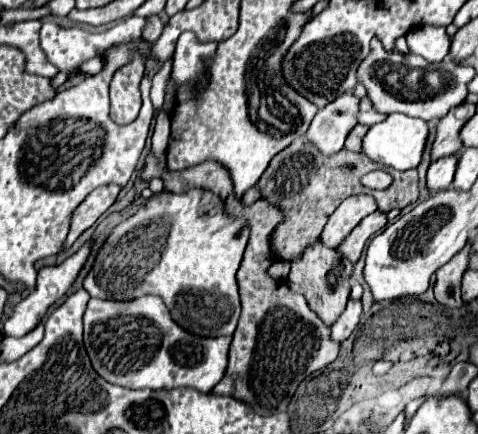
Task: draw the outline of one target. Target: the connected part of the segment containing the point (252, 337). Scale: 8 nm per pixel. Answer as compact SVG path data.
M258 200L244 206L244 220L248 222L250 238L236 276L242 314L232 336L226 374L218 386L214 386L212 394L238 398L240 402L252 406L256 414L266 416L286 412L298 384L308 374L336 360L340 346L330 340L330 328L308 308L304 296L290 292L286 284L280 284L266 274L268 266L274 262L270 234L282 220L280 210L270 206L266 200Z

